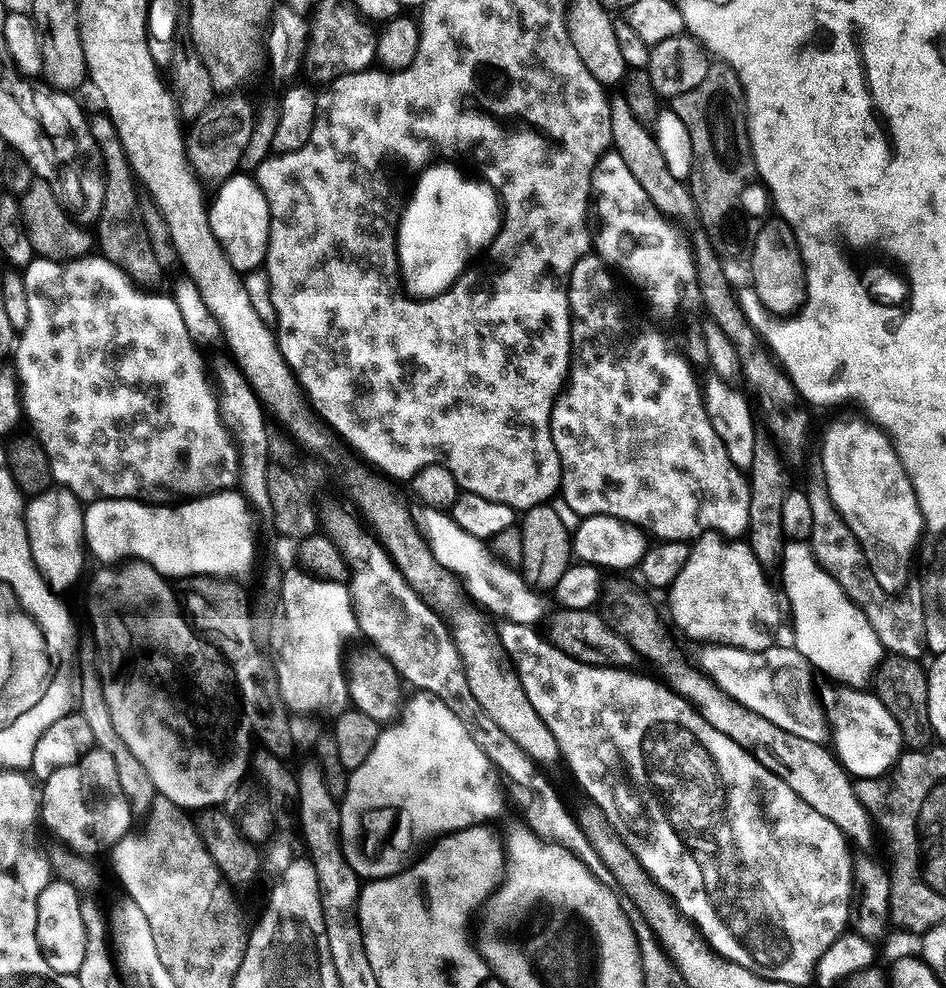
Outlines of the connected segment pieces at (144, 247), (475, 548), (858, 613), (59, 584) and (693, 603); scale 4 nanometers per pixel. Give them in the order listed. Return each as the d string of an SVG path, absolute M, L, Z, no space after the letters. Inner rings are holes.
M100 114L97 120L91 121L92 133L100 147L100 159L104 162L104 206L94 232L98 237L99 255L106 257L118 270L125 272L141 290L156 290L164 280L165 265L158 262L154 254L154 246L150 246L150 238L146 234L146 226L142 222L138 190L138 180L129 165L128 156L124 152L122 142L118 138L116 128L107 115Z
M421 507L416 520L436 560L459 577L467 595L477 605L493 617L501 616L501 621L510 624L534 626L540 618L545 617L543 595L529 587L517 569L496 559L485 541L474 534L466 534L466 530L462 530L462 526L458 526L447 511Z
M788 540L784 545L784 592L788 595L788 604L792 607L792 632L796 635L794 647L804 655L805 660L813 669L825 672L828 676L840 680L841 685L857 690L864 690L873 683L874 673L886 655L886 649L874 634L874 626L866 618L866 614L850 597L838 586L833 576L816 563L812 549L803 540Z
M48 486L27 501L23 515L29 534L30 550L37 568L57 593L64 594L84 568L86 545L82 501L68 488Z
M703 532L700 536L695 537L691 541L688 549L688 561L686 566L682 566L682 574L678 574L678 578L674 578L672 587L667 589L666 596L668 596L668 608L672 611L671 623L681 628L686 635L692 640L708 640L709 645L712 646L727 646L729 648L745 648L748 652L762 652L765 648L773 647L774 640L772 640L772 632L768 628L776 628L780 624L780 608L776 605L776 596L772 593L772 588L768 585L766 577L766 569L758 562L758 558L752 553L751 548L744 542L729 542L725 537L718 532Z

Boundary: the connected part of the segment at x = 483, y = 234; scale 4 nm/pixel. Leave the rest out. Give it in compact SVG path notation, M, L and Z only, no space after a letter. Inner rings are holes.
M432 162L427 165L419 173L420 176L416 180L416 189L412 192L412 197L408 200L408 205L403 205L402 211L398 216L398 227L396 230L396 259L400 262L400 279L403 287L406 289L409 296L413 298L427 298L429 296L437 296L439 292L445 292L447 288L454 283L459 276L465 275L468 263L472 260L472 255L475 252L483 253L487 249L488 245L491 244L492 239L495 238L497 232L500 230L502 223L502 200L498 195L495 187L491 188L484 180L471 180L468 176L463 176L458 169L452 164L436 164Z

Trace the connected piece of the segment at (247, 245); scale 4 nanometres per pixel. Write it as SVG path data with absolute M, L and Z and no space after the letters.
M237 174L225 180L215 189L216 197L211 197L208 210L208 221L226 254L230 258L230 266L241 274L259 269L268 253L268 231L270 230L270 214L268 203L262 190L256 185L251 175Z

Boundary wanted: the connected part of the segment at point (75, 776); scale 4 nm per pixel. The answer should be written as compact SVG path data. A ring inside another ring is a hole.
M93 747L92 751L86 753L81 760L74 762L74 766L62 766L62 770L54 770L54 774L50 774L50 778L43 781L42 791L38 796L38 814L54 831L69 840L73 844L69 845L80 854L100 852L104 844L105 848L115 844L121 837L128 835L134 819L132 804L128 801L128 795L122 790L114 758L106 750L97 747Z

